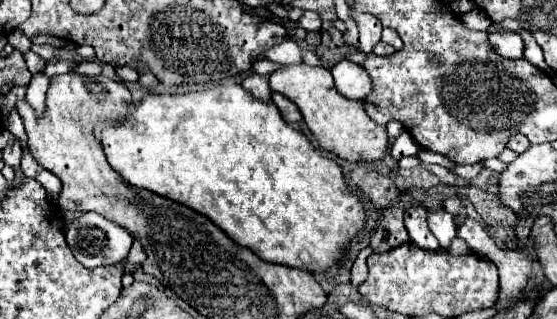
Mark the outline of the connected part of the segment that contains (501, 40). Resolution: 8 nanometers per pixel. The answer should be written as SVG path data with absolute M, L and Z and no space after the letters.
M495 31L495 33L487 33L489 43L493 45L493 49L505 57L505 59L521 59L523 57L523 39L517 33L511 31Z

